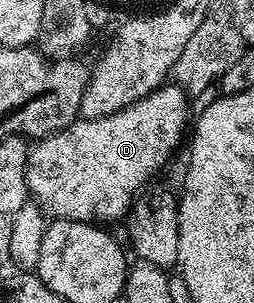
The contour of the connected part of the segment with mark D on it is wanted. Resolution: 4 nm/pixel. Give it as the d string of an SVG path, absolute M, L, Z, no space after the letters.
M163 83L146 96L139 96L108 117L75 119L59 133L41 138L35 144L38 146L35 149L33 146L26 158L26 188L32 201L35 201L50 219L106 223L102 221L125 218L140 191L147 188L146 180L156 176L169 163L182 132L185 129L187 132L191 117L186 97L188 98L187 90L181 85Z

